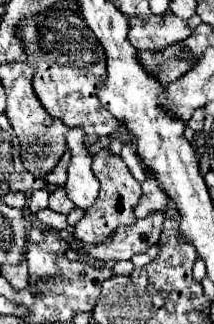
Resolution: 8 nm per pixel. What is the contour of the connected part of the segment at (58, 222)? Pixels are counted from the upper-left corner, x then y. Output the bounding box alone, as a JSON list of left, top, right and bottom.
[37,209,69,231]

